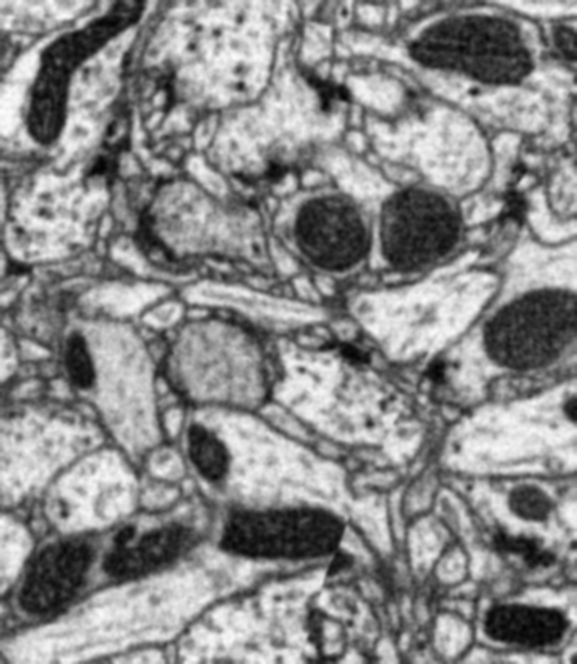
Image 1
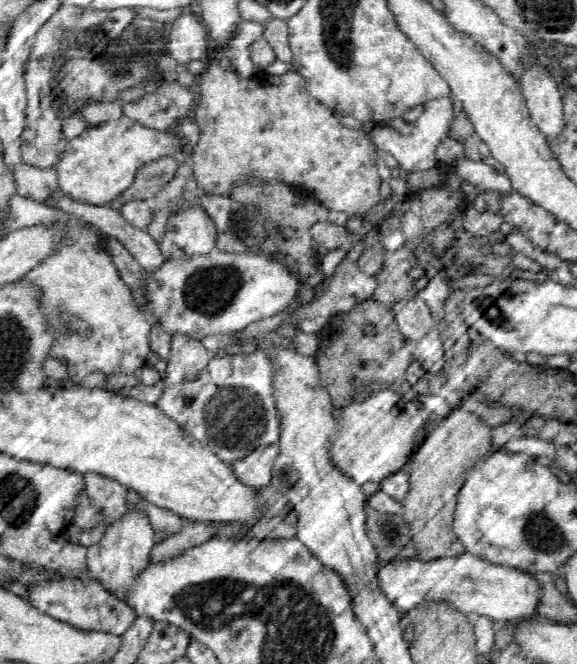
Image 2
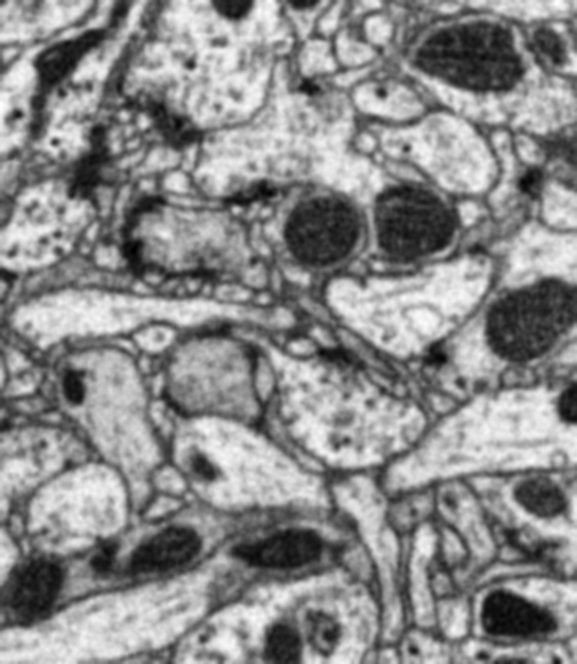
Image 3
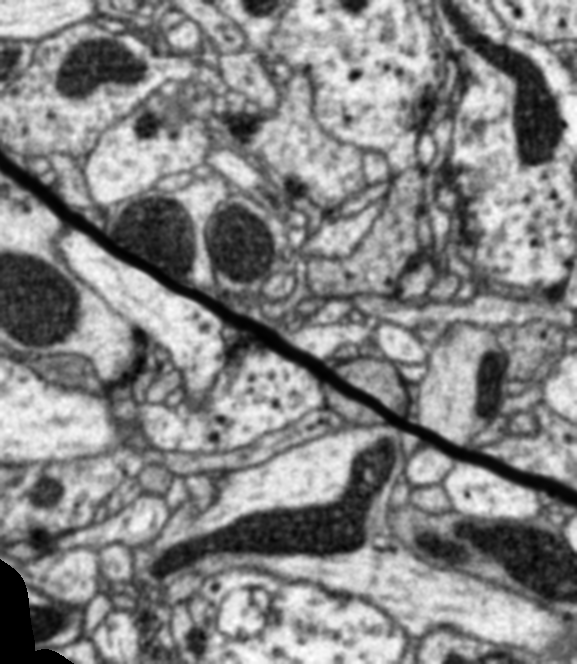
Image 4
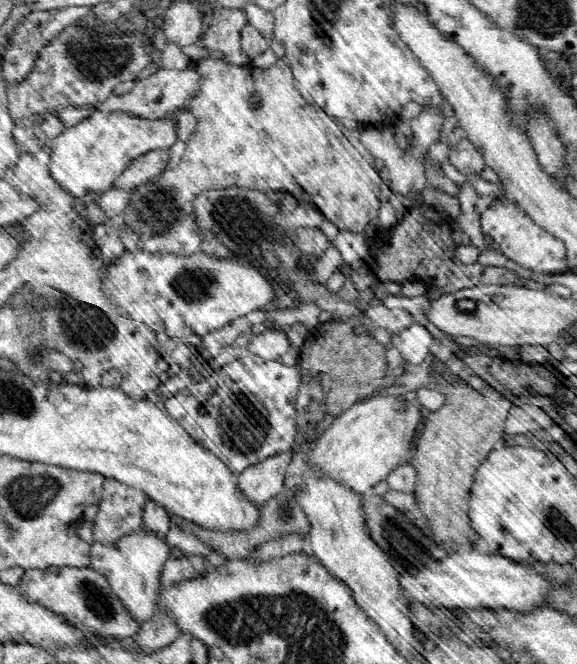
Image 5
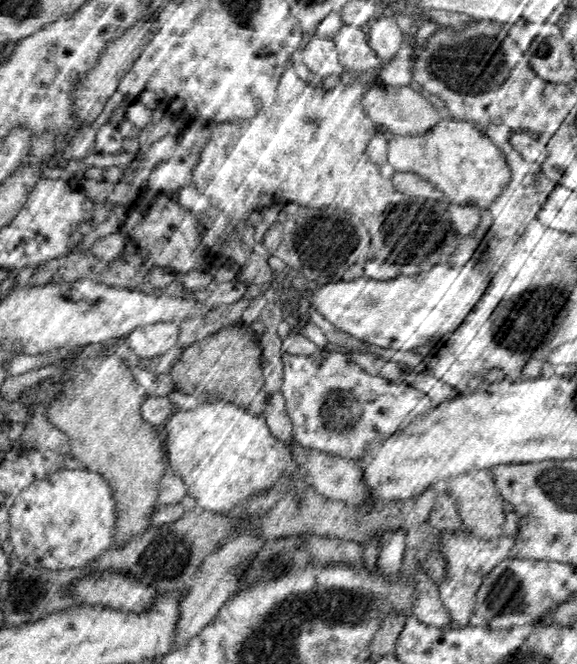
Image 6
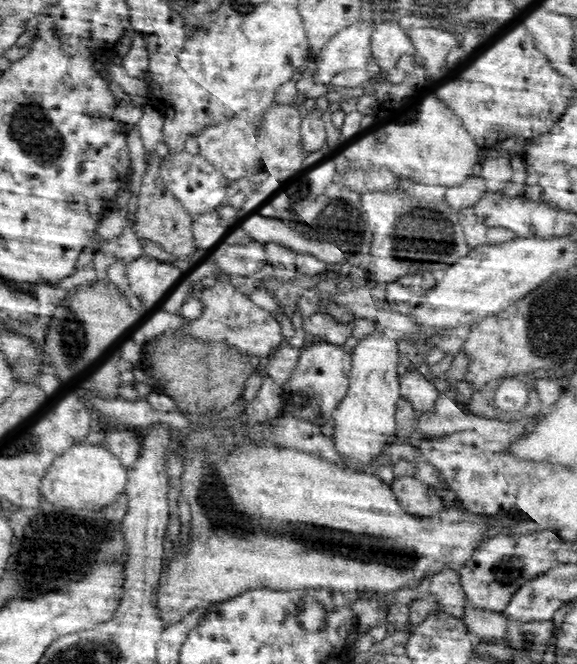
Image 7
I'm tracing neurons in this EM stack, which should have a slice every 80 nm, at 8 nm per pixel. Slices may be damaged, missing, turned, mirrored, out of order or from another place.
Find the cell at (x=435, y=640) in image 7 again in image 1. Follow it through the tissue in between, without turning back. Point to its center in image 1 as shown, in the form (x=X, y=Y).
(x=451, y=634)

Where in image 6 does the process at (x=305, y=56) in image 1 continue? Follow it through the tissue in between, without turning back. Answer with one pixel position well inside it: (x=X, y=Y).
(x=320, y=58)

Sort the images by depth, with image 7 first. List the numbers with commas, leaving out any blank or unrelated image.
7, 4, 1, 3, 6, 5, 2

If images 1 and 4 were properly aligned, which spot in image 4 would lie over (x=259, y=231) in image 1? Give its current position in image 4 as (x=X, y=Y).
(x=308, y=261)

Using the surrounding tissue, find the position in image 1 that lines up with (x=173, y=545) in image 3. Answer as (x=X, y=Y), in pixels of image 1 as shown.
(x=176, y=533)

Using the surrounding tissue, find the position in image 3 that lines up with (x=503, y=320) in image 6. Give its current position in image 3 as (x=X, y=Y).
(x=493, y=324)

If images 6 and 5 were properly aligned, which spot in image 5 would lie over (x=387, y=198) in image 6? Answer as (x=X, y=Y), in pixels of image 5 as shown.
(x=179, y=173)

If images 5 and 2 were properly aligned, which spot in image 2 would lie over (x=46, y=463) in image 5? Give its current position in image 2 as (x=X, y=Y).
(x=33, y=466)

